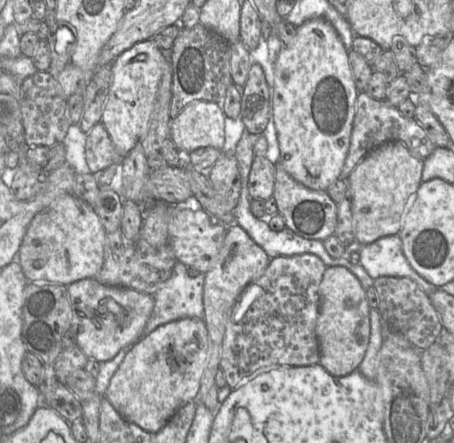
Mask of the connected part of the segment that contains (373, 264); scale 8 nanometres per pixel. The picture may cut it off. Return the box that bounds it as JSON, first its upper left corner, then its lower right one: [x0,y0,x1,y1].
[359,235,437,296]

